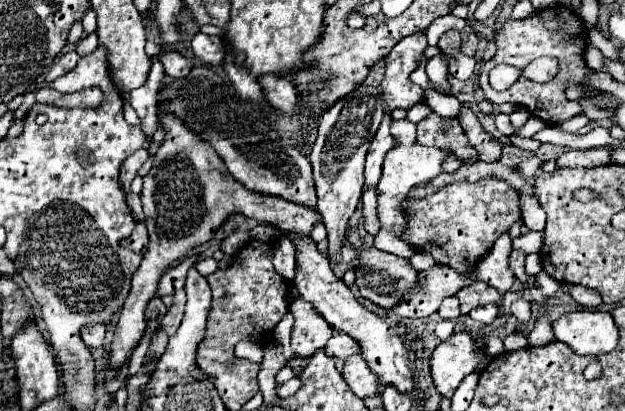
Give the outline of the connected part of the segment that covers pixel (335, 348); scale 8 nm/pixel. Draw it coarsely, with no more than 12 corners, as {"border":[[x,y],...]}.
{"border":[[334,333],[326,353],[346,359],[360,347],[346,333]]}

